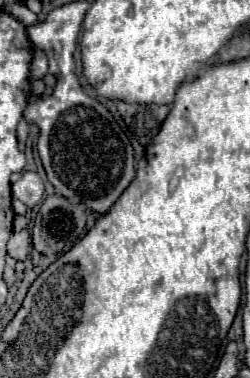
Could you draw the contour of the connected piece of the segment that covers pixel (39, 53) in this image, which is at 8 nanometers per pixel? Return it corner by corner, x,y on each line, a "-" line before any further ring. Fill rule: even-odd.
36,49
30,66
30,78
41,79
47,72
48,60
46,54
42,50

